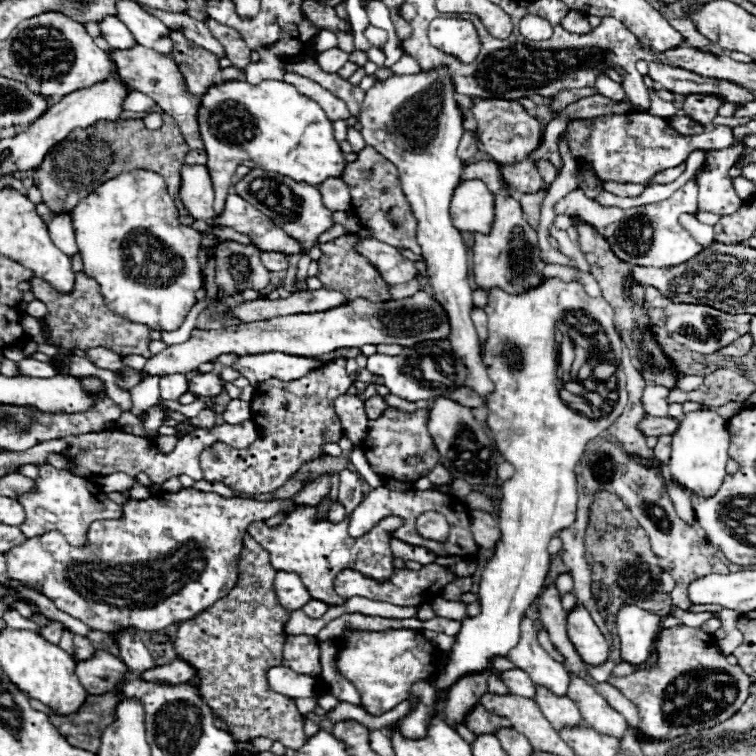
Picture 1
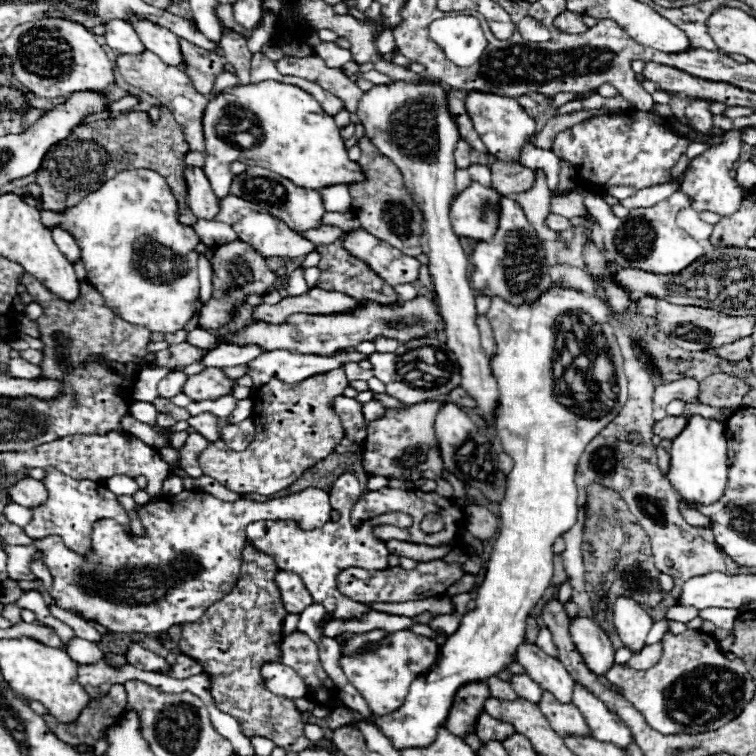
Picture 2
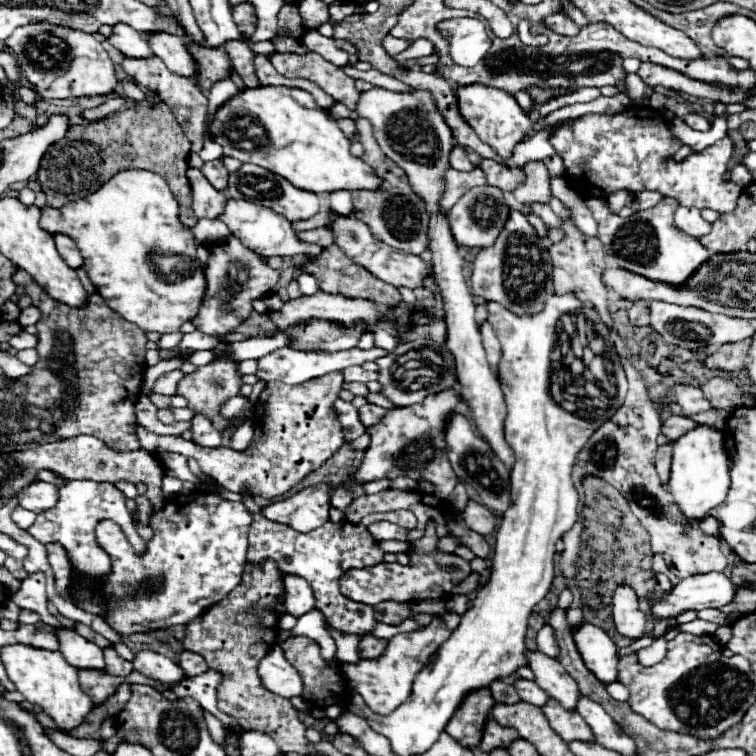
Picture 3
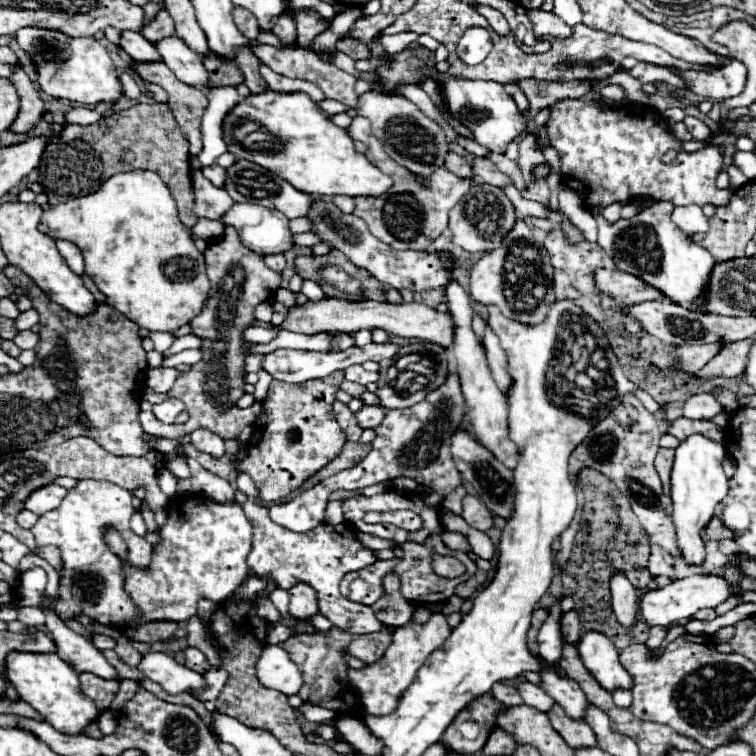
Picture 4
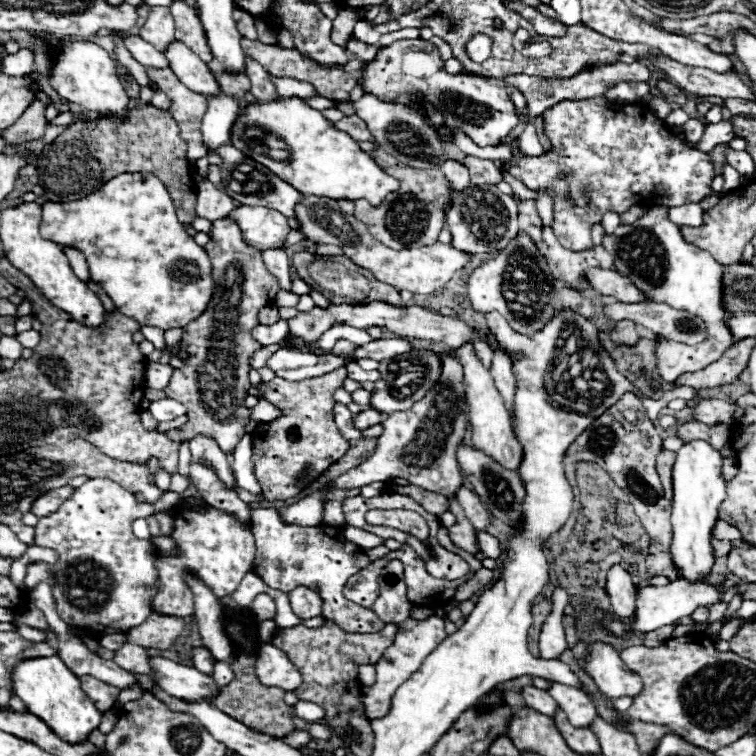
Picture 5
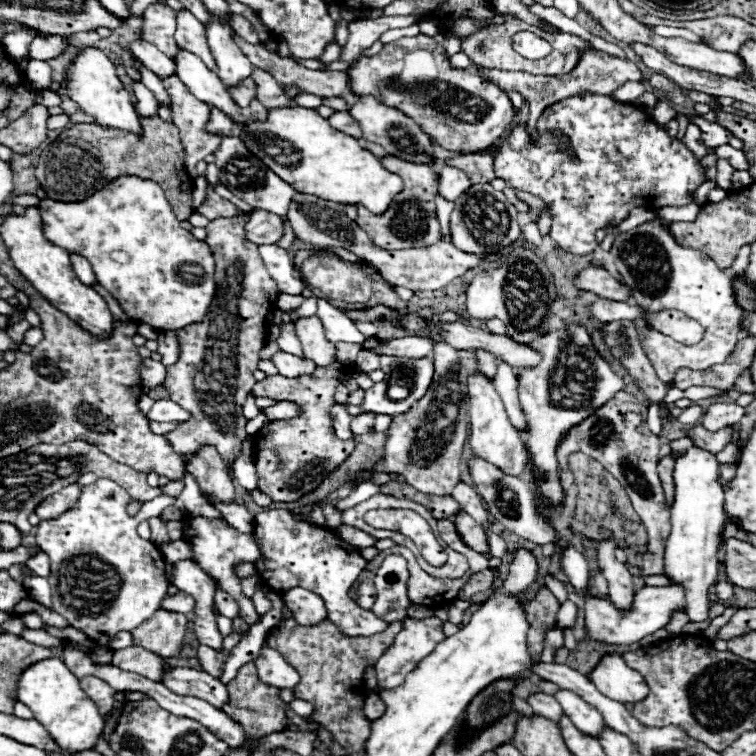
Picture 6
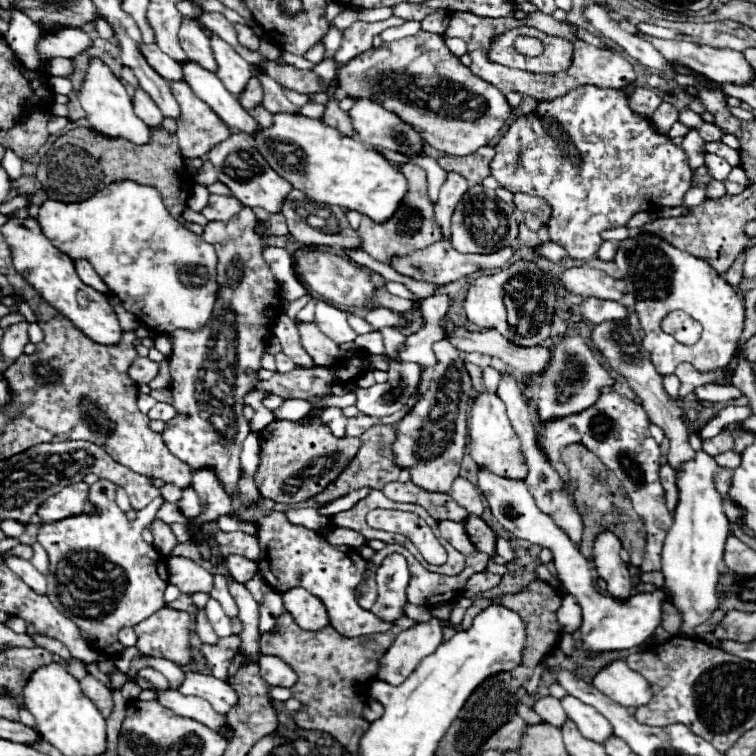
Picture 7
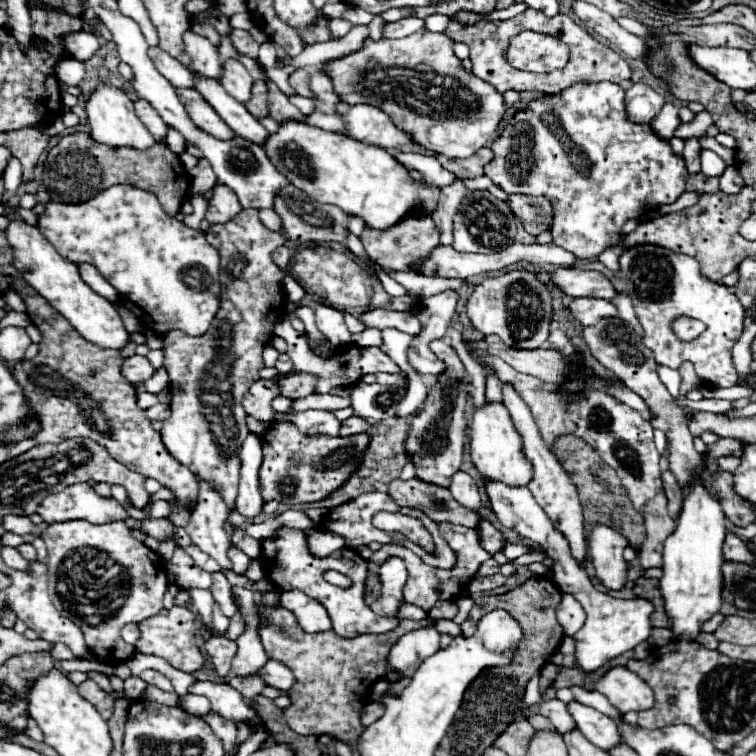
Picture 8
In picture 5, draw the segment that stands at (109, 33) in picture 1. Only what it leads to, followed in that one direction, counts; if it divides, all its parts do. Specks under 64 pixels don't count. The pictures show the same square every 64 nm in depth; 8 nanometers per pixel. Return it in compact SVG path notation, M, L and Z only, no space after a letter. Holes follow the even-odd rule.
M132 36L132 38L128 38L124 44L126 44L126 48L130 50L130 54L132 54L142 66L146 66L146 68L158 68L158 70L168 68L166 56L164 56L162 52L158 52L152 44L148 44L146 40L142 40L140 36Z

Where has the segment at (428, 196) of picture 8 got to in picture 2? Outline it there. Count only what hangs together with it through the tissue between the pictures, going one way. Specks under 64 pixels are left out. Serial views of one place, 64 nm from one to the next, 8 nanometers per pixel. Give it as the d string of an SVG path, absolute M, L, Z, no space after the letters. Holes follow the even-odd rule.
M272 80L236 86L208 102L202 122L206 138L204 172L218 198L226 198L226 192L230 190L230 162L234 160L278 172L300 188L320 190L326 186L348 186L366 180L360 164L348 158L344 138L340 136L334 118L298 86ZM240 134L252 136L250 146L240 146L236 142L236 136Z

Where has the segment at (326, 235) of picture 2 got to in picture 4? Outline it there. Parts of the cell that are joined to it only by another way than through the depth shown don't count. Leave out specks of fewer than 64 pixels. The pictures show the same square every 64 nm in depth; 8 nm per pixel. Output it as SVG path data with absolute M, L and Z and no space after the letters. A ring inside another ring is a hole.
M302 232L302 234L294 234L292 242L300 244L300 246L314 246L314 244L318 244L322 240L318 236L312 236L312 232Z

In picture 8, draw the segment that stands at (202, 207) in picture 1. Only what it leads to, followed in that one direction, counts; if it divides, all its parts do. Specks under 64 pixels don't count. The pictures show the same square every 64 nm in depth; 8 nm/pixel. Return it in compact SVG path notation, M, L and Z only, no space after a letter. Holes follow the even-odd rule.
M216 184L212 190L212 198L208 202L206 220L210 224L230 222L240 210L242 210L242 206L240 206L238 198L234 196L234 192L230 192L230 188L226 188L224 184Z

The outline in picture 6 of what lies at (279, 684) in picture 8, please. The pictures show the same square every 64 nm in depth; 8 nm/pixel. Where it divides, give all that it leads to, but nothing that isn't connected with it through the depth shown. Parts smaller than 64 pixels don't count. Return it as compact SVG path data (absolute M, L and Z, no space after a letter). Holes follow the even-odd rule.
M262 648L260 656L254 660L258 668L258 678L276 688L294 688L300 682L298 672L282 658L280 652L272 648Z

